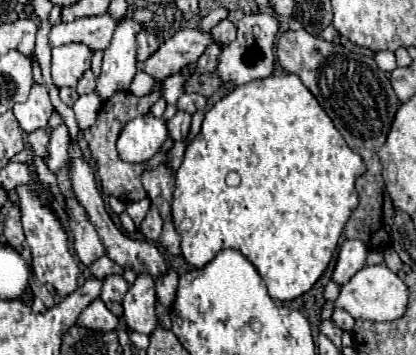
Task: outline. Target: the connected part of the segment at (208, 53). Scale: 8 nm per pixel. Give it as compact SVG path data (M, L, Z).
M210 44L204 54L182 68L182 74L186 76L186 86L184 92L196 92L206 98L210 98L220 86L226 86L228 90L234 88L232 82L224 82L222 78L216 78L216 66L220 58L220 44Z

